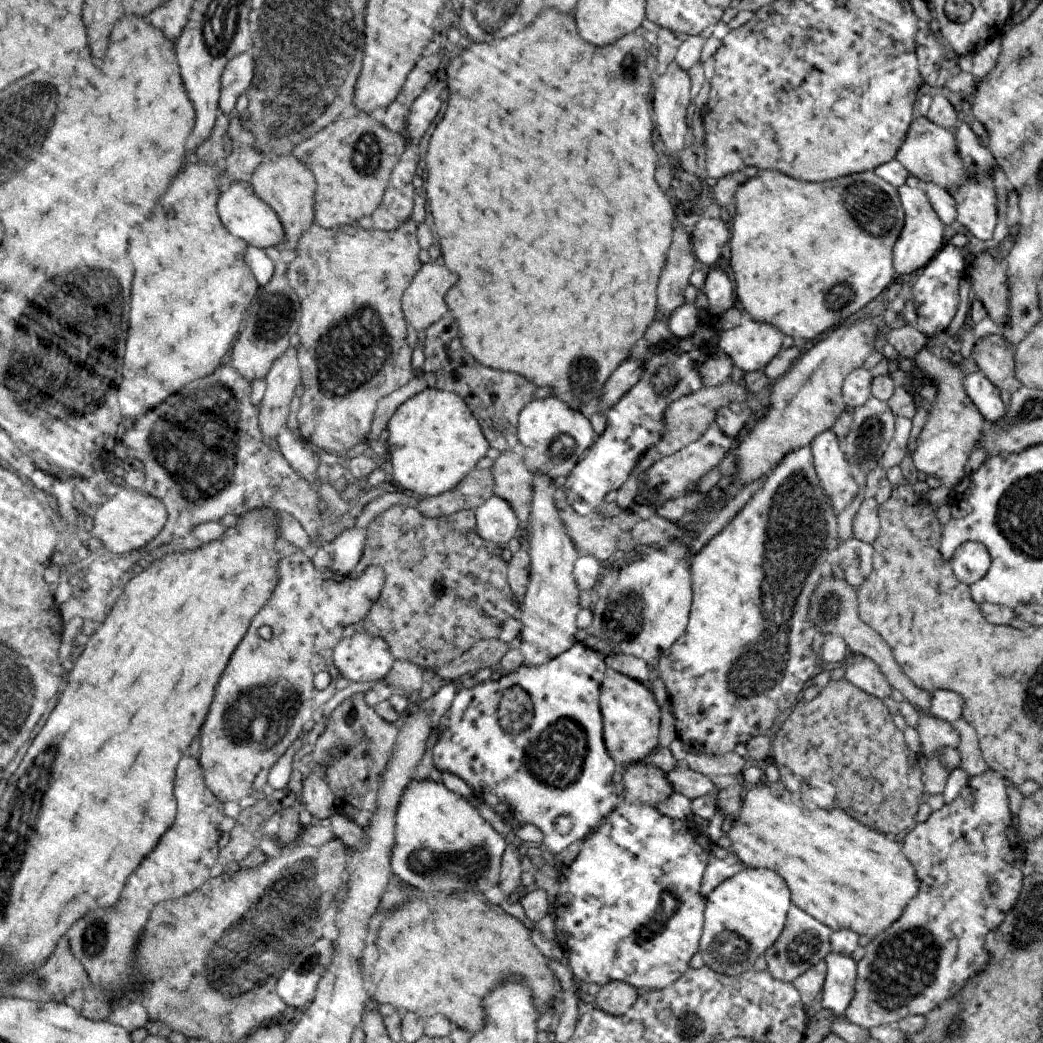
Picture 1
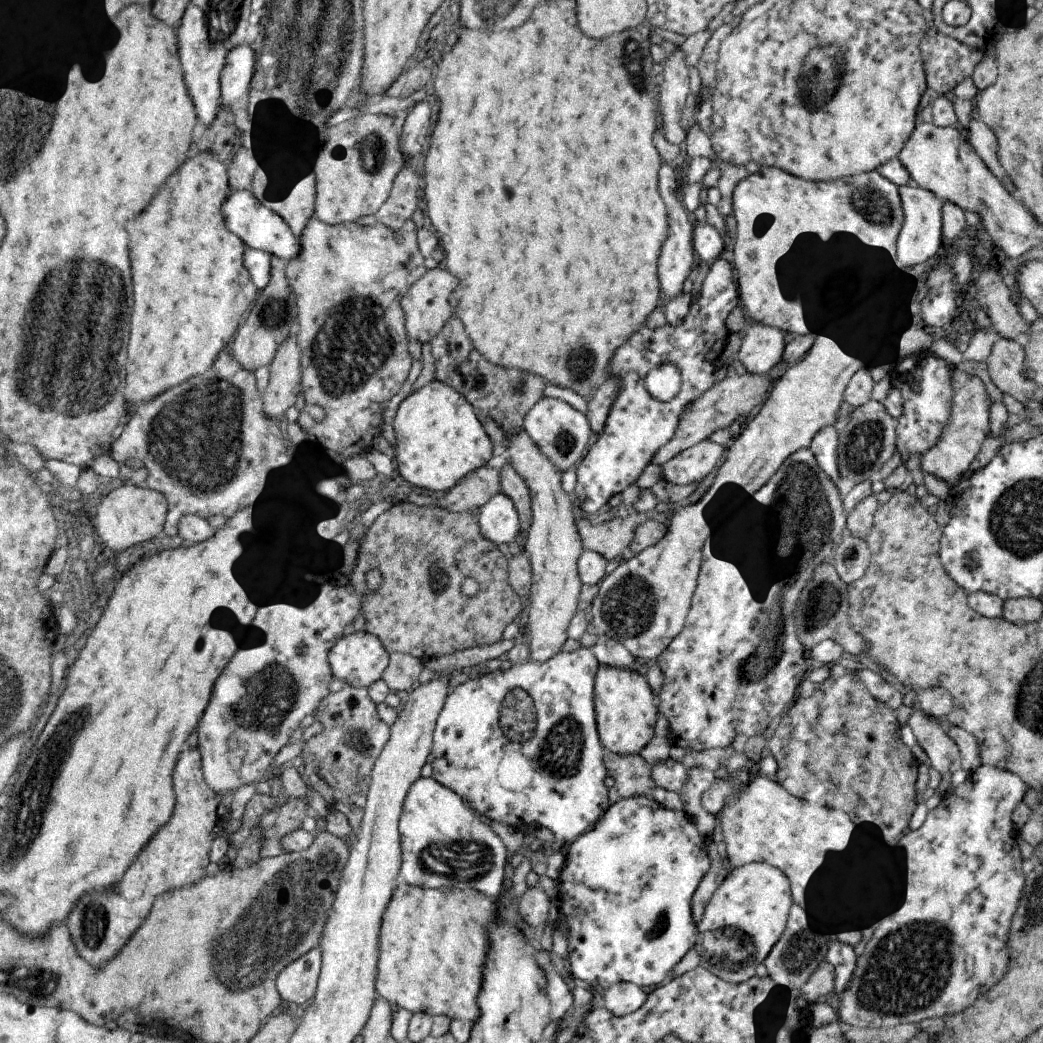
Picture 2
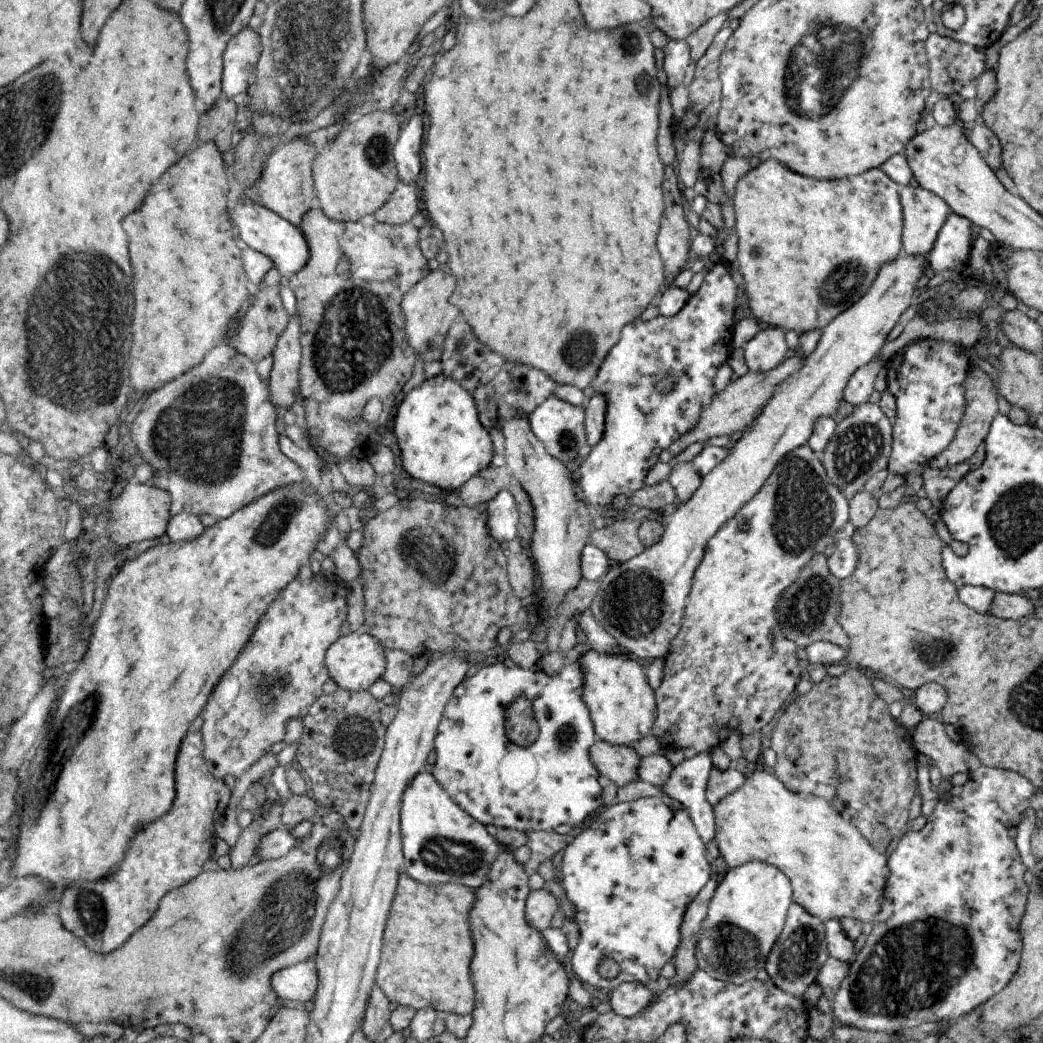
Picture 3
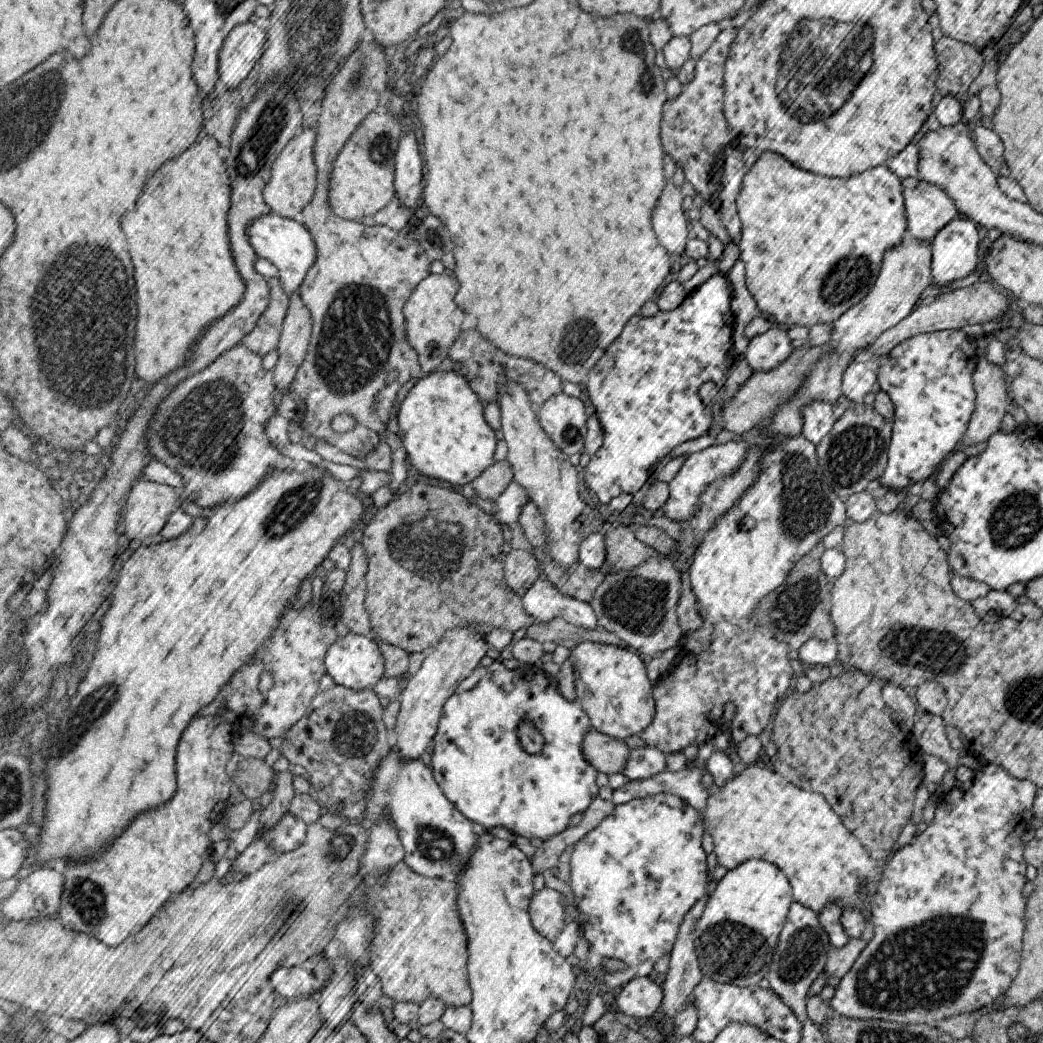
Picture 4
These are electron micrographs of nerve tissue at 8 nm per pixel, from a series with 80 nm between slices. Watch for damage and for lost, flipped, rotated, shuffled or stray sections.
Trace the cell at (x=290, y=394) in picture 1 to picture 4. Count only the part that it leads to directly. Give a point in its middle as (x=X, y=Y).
(x=294, y=346)

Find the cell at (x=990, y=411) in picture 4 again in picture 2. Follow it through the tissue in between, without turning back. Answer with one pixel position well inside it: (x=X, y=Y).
(x=967, y=428)

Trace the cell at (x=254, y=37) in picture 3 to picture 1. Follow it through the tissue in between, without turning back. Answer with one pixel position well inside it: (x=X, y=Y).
(x=239, y=74)

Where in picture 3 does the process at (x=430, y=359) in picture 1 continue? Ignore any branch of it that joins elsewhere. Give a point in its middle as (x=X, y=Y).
(x=501, y=388)

